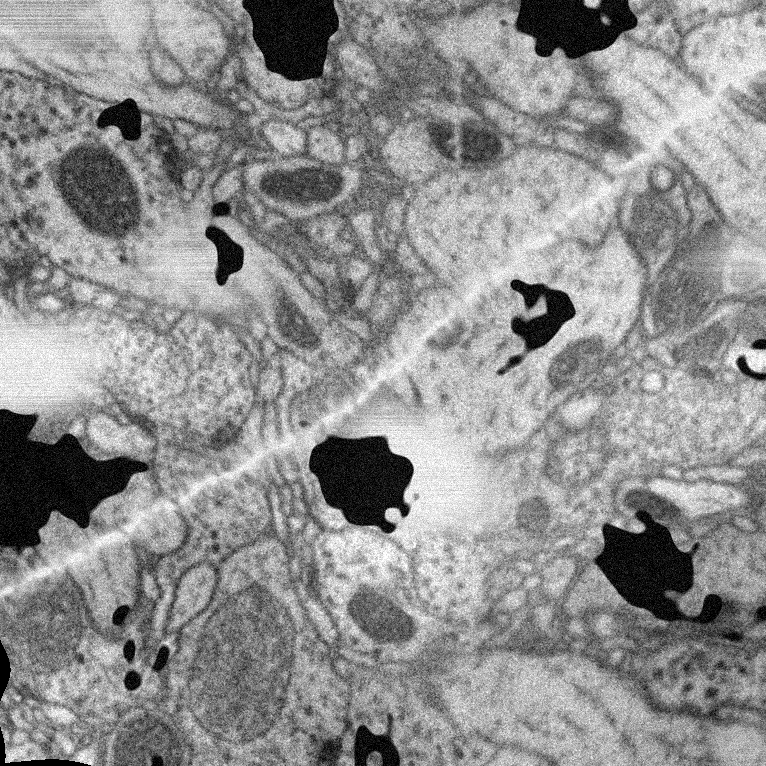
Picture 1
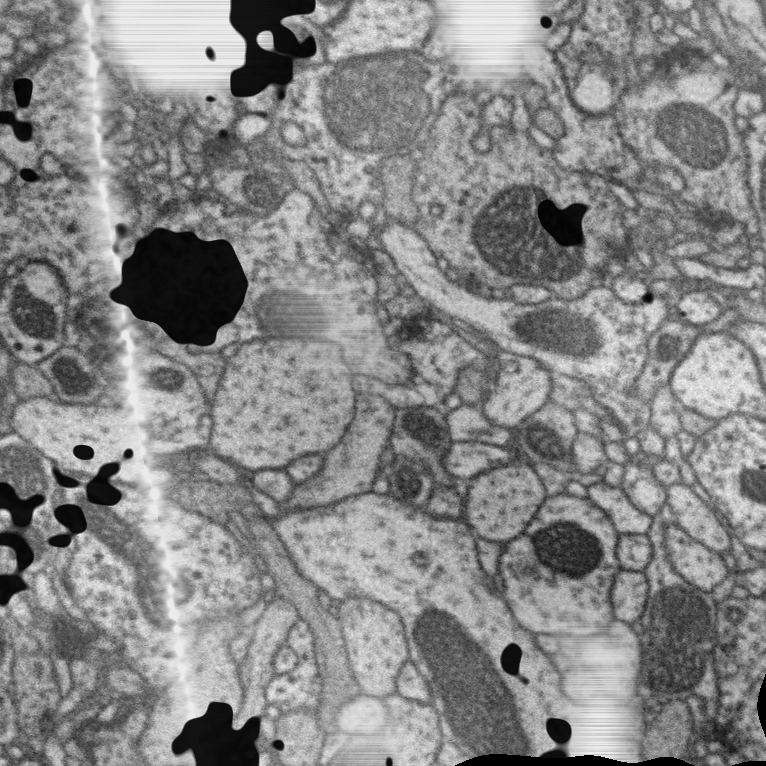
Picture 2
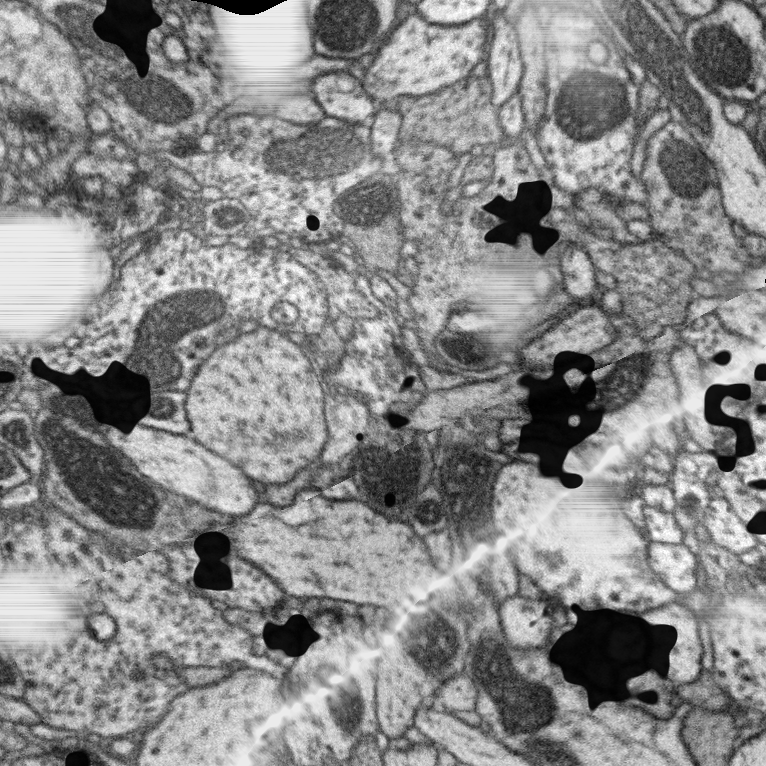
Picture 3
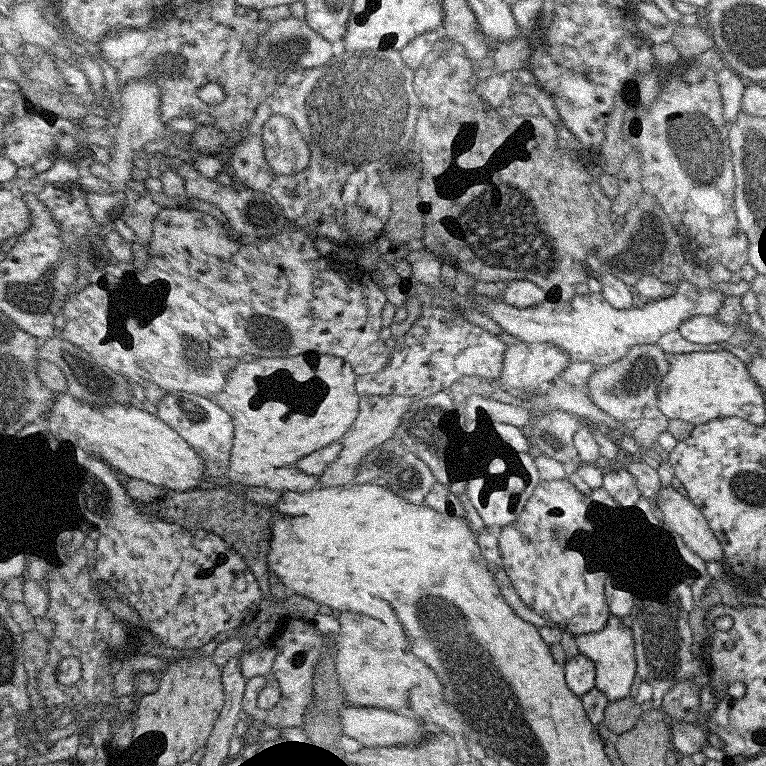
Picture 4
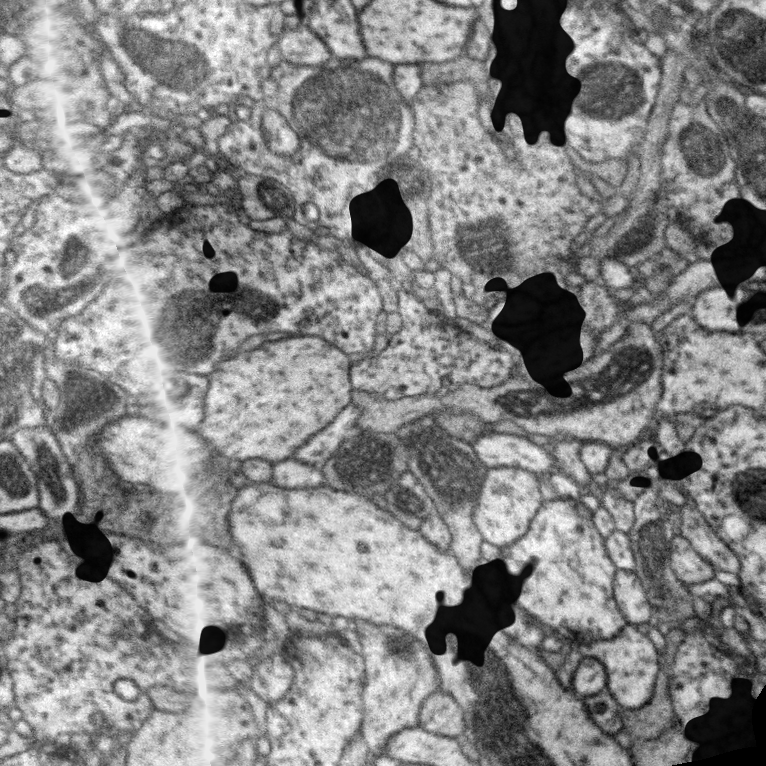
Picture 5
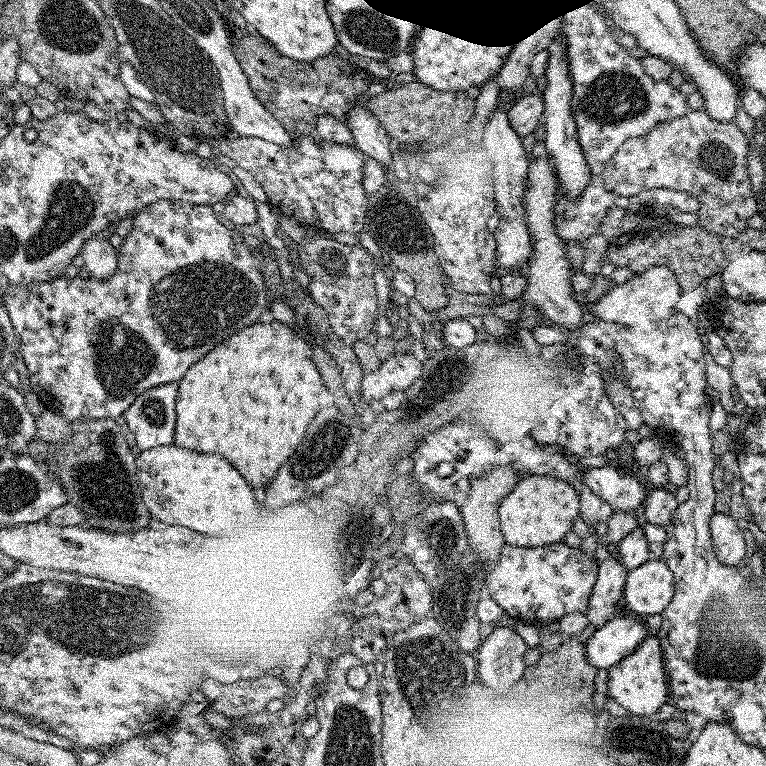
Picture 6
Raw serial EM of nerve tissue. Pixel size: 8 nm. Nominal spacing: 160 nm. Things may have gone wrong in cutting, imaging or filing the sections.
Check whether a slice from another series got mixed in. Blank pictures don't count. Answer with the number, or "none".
1

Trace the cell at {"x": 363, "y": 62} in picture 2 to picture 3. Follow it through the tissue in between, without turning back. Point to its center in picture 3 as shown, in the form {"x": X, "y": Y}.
{"x": 293, "y": 172}

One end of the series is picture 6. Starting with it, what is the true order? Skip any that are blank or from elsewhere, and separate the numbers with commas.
6, 3, 5, 4, 2

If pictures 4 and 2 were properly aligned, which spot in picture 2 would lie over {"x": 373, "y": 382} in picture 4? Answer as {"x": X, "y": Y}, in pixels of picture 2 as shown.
{"x": 368, "y": 378}

